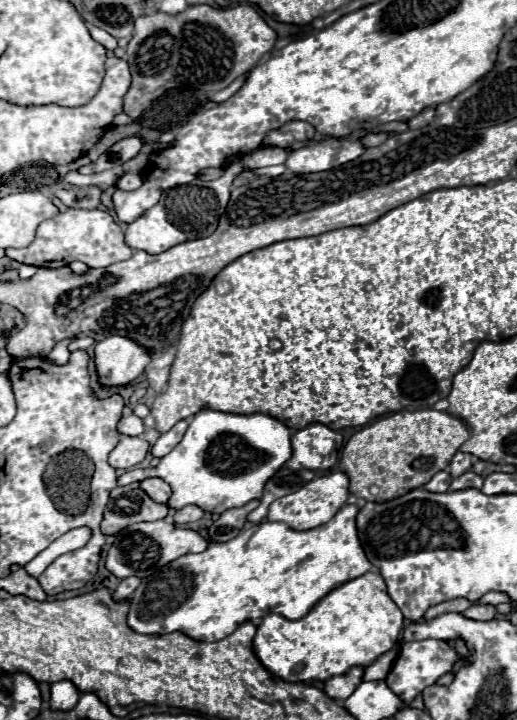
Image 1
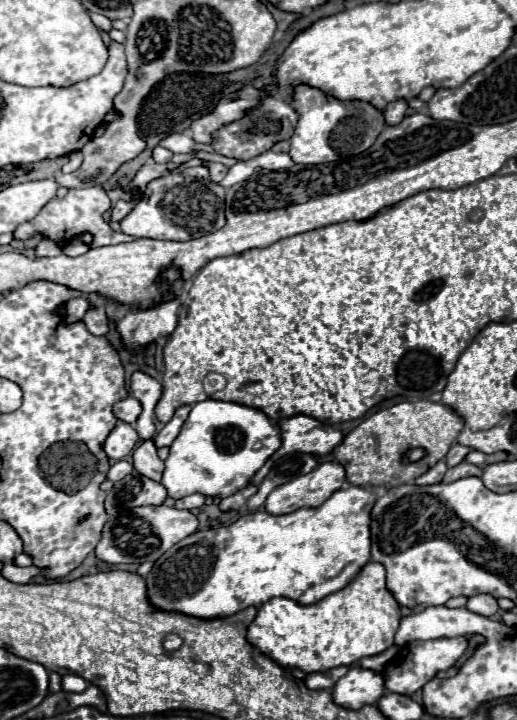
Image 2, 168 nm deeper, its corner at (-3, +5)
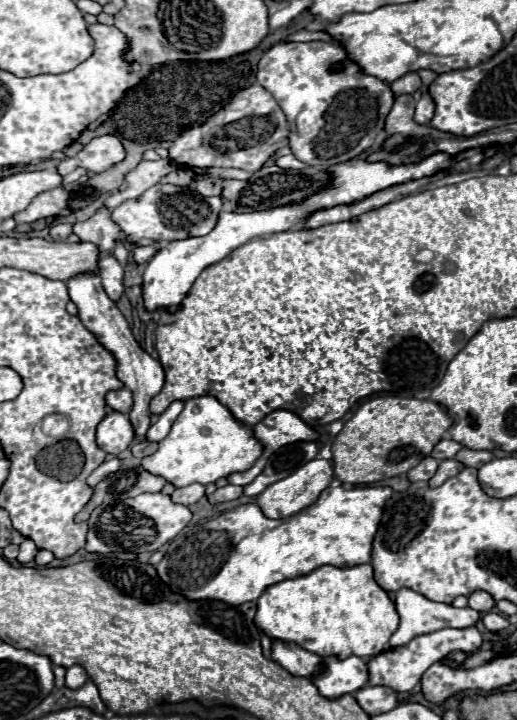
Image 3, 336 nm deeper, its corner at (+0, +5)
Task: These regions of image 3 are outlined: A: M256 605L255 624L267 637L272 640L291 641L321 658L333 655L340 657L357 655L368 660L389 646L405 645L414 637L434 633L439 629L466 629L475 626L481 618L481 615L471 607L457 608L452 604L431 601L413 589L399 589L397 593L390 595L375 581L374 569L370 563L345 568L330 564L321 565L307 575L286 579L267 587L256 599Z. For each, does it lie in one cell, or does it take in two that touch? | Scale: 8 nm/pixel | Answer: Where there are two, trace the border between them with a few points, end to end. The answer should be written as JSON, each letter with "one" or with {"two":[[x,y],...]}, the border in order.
{"A":{"two":[[393,595],[393,602],[399,621],[388,638],[390,645]]}}

